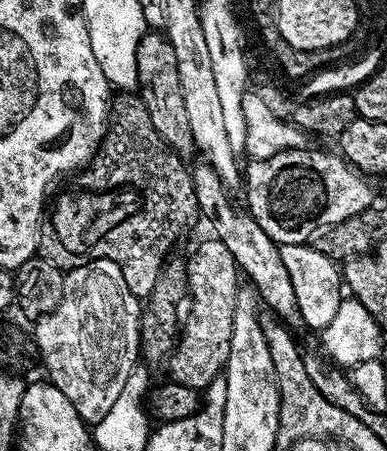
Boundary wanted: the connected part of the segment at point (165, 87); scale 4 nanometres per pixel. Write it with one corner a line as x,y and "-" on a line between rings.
147,31
139,39
139,47
135,51
135,67
137,68
136,92
141,98
143,107
147,107
147,115
151,115
151,127
178,154
194,152
190,120
187,119
186,104
183,101
182,84
179,83
178,60
175,49
168,36
161,31

